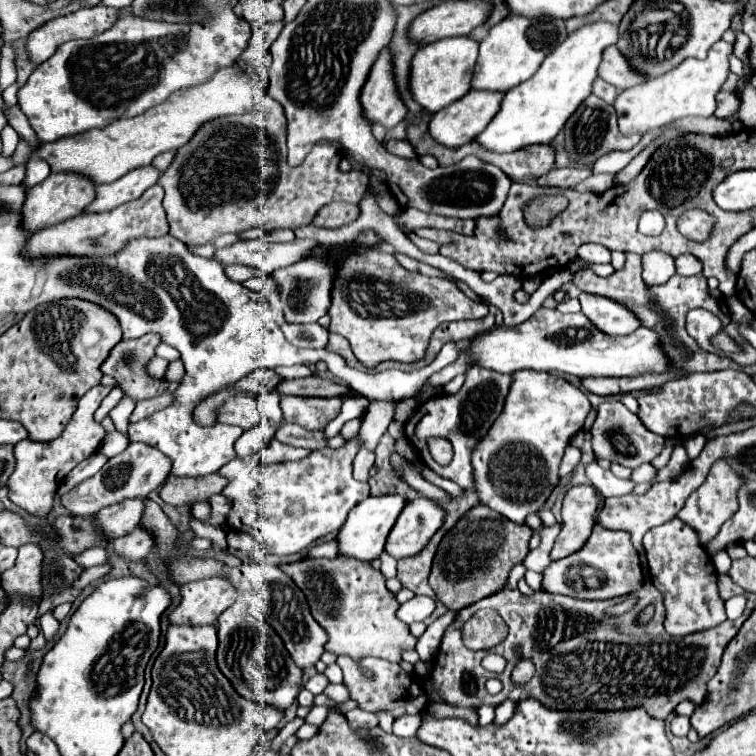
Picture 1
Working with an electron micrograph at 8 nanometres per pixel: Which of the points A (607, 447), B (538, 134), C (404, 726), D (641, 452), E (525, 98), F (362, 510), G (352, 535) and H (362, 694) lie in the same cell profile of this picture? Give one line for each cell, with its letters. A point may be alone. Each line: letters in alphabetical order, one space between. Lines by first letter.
A D
B E
C
F G
H

